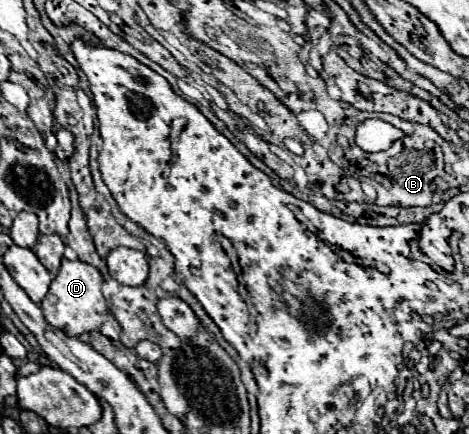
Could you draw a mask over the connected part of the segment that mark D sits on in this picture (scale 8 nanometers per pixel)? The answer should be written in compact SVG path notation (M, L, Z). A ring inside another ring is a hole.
M62 260L58 276L52 280L48 296L42 300L40 308L44 312L44 318L56 326L62 328L70 336L80 336L84 332L98 332L100 326L108 320L108 306L102 296L102 286L104 278L102 274L92 268L90 264L84 264L80 260Z

